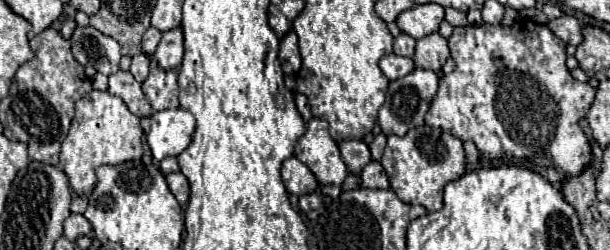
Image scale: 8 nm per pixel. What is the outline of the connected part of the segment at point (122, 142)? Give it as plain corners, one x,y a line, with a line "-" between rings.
91,91
75,103
75,117
71,129
61,145
59,167
67,173
69,185
77,195
91,195
97,177
95,169
99,165
119,165
125,161
137,161
143,155
141,145
141,125
139,119
125,107
125,103
109,95
107,91

